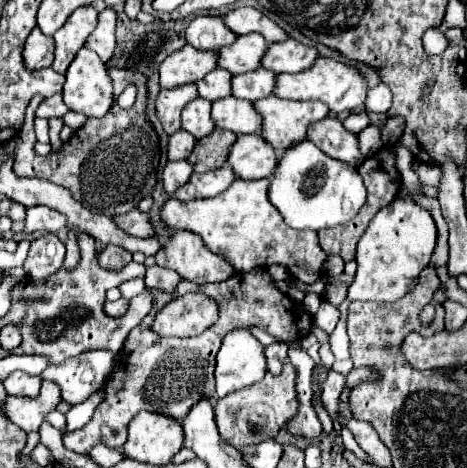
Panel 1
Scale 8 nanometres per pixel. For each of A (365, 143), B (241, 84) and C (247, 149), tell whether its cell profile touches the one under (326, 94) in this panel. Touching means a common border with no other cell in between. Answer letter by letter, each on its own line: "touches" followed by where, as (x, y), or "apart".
A: apart
B: touches (274, 84)
C: apart

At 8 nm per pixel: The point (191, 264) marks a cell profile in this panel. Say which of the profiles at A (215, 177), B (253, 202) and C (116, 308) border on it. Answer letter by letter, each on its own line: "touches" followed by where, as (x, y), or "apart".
A: apart
B: touches (207, 247)
C: apart

